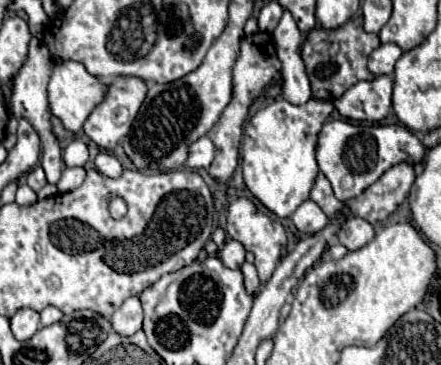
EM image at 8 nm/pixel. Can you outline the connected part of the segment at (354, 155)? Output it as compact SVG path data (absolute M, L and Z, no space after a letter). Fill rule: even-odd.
M329 121L323 125L317 141L317 163L321 173L329 179L333 185L335 197L339 201L353 199L355 195L363 193L369 185L373 185L389 167L411 161L417 163L425 155L425 149L421 141L415 137L413 131L409 131L405 125L351 125L349 121ZM343 151L345 151L345 163L343 163ZM345 175L353 175L353 187L343 189L341 179Z

